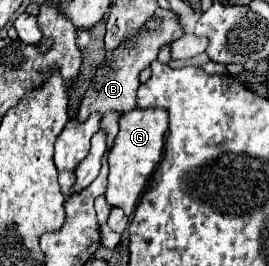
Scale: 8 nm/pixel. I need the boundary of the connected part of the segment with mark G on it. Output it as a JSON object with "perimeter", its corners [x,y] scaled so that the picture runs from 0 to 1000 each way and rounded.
{"perimeter":[[[502,402],[472,425],[442,432],[442,508],[428,515],[428,538],[405,568],[405,695],[390,718],[390,748],[413,778],[450,778],[465,808],[494,808],[509,756],[599,605],[606,545],[613,545],[613,492],[621,492],[621,417],[613,410],[524,410]]]}

